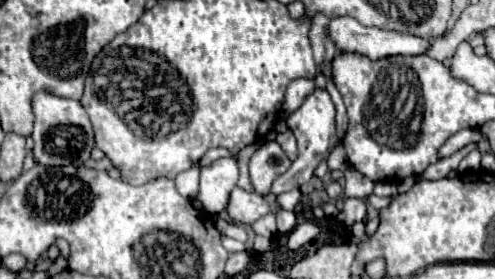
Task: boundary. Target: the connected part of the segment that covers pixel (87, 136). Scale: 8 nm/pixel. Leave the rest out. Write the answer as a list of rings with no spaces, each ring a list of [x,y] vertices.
[[[38,92],[32,98],[32,108],[36,114],[34,120],[34,158],[38,164],[44,166],[80,166],[90,158],[90,150],[94,148],[94,132],[90,118],[86,116],[82,104],[78,100],[60,98],[50,92]]]

